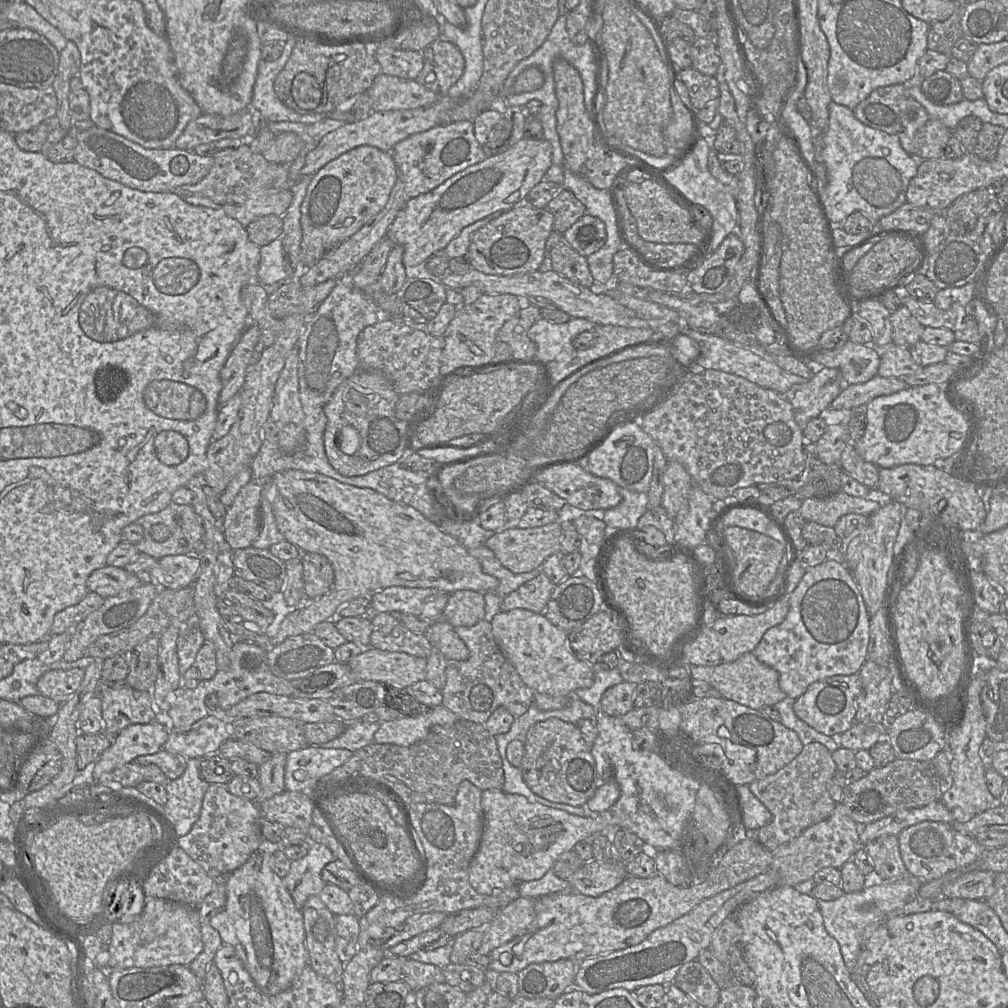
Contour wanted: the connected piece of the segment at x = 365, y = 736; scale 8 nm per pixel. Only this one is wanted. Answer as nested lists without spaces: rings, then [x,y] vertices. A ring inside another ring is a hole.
[[[358,721],[345,723],[347,727],[340,736],[319,747],[326,749],[347,749],[354,754],[358,750],[374,743],[374,734],[382,722],[367,723]]]

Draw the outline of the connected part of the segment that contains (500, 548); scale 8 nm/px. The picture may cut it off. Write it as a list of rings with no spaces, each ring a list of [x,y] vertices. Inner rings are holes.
[[[560,521],[533,528],[503,528],[486,541],[486,546],[505,568],[515,574],[526,573],[541,567],[547,557],[561,551],[561,537],[565,528],[566,525]]]

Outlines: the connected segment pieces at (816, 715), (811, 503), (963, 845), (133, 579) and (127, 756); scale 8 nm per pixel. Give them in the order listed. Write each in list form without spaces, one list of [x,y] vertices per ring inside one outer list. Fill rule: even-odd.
[[[858,673],[835,675],[812,683],[804,694],[795,699],[794,712],[816,731],[832,736],[841,735],[852,727],[857,711],[857,698],[862,691]]]
[[[841,490],[829,497],[802,500],[800,512],[805,521],[834,528],[838,520],[846,514],[871,515],[881,507],[878,502],[854,497]]]
[[[923,821],[923,822],[920,822],[918,824],[915,824],[915,825],[912,825],[910,827],[905,828],[899,833],[898,840],[899,840],[900,854],[901,854],[903,863],[904,863],[908,873],[913,875],[914,877],[918,878],[922,882],[928,882],[928,881],[931,881],[934,879],[938,879],[950,871],[956,870],[958,868],[961,868],[963,866],[966,866],[966,865],[973,863],[982,854],[984,849],[995,849],[995,848],[983,847],[980,843],[978,843],[978,841],[975,839],[975,837],[969,836],[969,835],[964,835],[964,834],[956,831],[952,827],[951,824],[944,823],[944,822],[936,822],[936,821]]]
[[[107,564],[91,573],[87,580],[87,588],[105,599],[139,587],[142,583],[136,575],[129,573],[124,568]]]
[[[154,720],[148,724],[133,724],[113,737],[111,746],[93,763],[92,780],[100,785],[113,781],[111,773],[133,762],[137,757],[152,755],[163,748],[169,728]]]

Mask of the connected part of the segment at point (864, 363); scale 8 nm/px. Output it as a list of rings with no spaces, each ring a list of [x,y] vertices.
[[[846,340],[841,346],[823,350],[814,357],[814,367],[838,369],[850,385],[869,381],[878,374],[880,355],[872,345]]]

